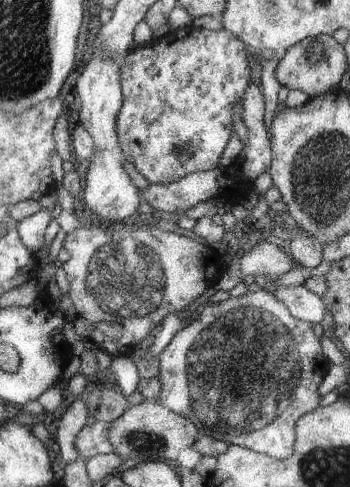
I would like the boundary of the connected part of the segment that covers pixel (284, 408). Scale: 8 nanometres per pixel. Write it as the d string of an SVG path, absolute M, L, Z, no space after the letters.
M259 289L254 293L245 293L239 297L230 297L220 303L206 303L201 312L191 322L180 330L165 350L158 356L159 374L157 378L161 381L161 392L156 396L157 400L172 411L188 417L200 428L203 434L216 439L227 441L229 444L237 444L242 447L263 453L276 459L288 459L295 454L297 443L298 420L307 413L314 411L321 405L321 384L325 380L325 373L331 368L332 362L324 353L323 338L317 338L313 332L313 323L295 318L290 309L286 307L275 295L265 289Z

